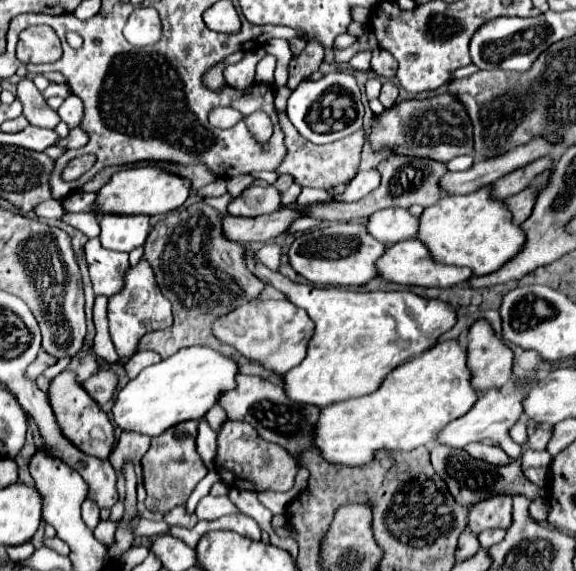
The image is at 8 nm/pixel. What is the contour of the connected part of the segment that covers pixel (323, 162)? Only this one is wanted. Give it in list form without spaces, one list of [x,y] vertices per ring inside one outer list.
[[[277,111],[277,117],[279,117],[279,125],[285,133],[285,145],[287,145],[287,151],[289,151],[285,161],[277,169],[277,173],[291,175],[295,179],[295,183],[301,185],[301,187],[331,189],[335,185],[349,185],[351,183],[351,179],[359,171],[361,149],[367,141],[367,131],[365,129],[359,129],[353,135],[347,135],[345,139],[329,143],[329,145],[315,145],[315,143],[309,143],[307,139],[301,139],[299,131],[293,127],[293,123],[289,123],[285,111]]]

